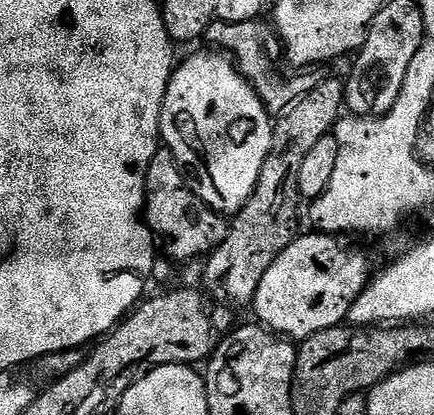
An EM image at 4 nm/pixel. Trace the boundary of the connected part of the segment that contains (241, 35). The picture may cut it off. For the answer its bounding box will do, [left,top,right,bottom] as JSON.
[203,19,322,117]

